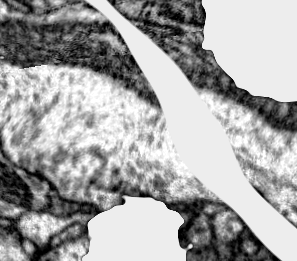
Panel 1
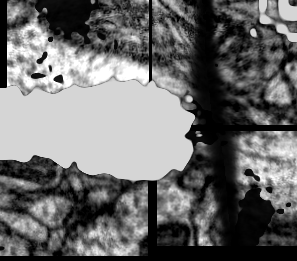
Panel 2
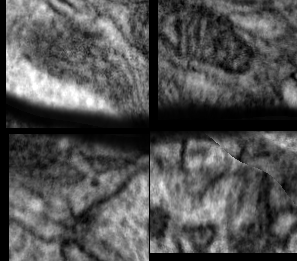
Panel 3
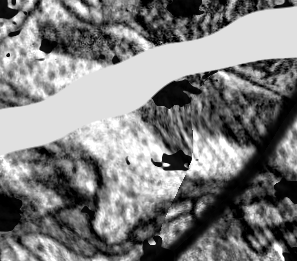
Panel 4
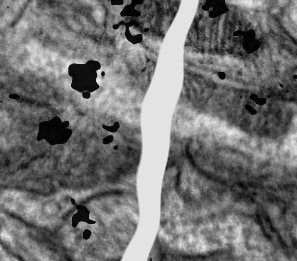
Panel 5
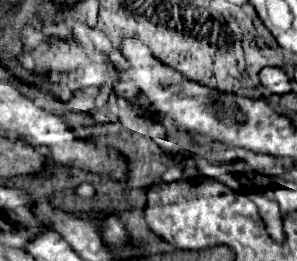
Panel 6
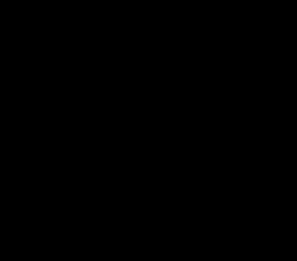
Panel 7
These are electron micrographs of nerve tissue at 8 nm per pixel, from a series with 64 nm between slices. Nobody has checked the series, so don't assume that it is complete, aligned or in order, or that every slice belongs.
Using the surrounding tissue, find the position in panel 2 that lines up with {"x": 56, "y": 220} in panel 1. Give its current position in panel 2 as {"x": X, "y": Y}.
{"x": 72, "y": 203}

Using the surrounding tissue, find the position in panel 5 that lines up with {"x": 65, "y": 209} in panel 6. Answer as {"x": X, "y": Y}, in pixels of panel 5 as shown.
{"x": 34, "y": 197}

